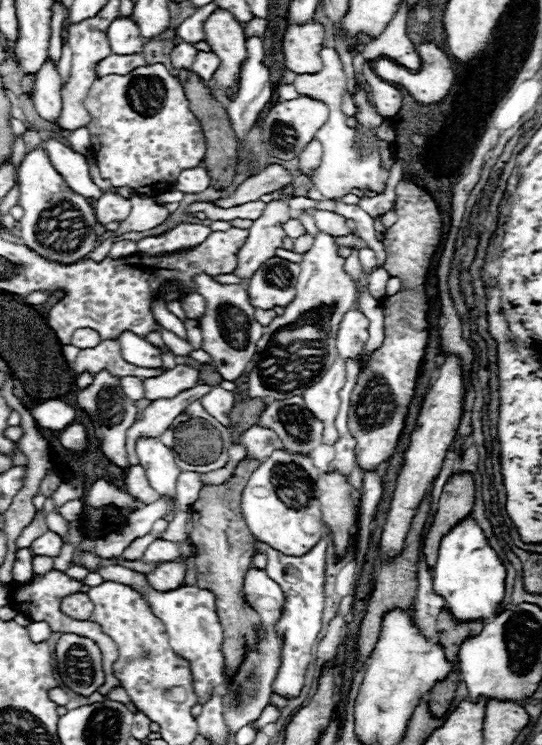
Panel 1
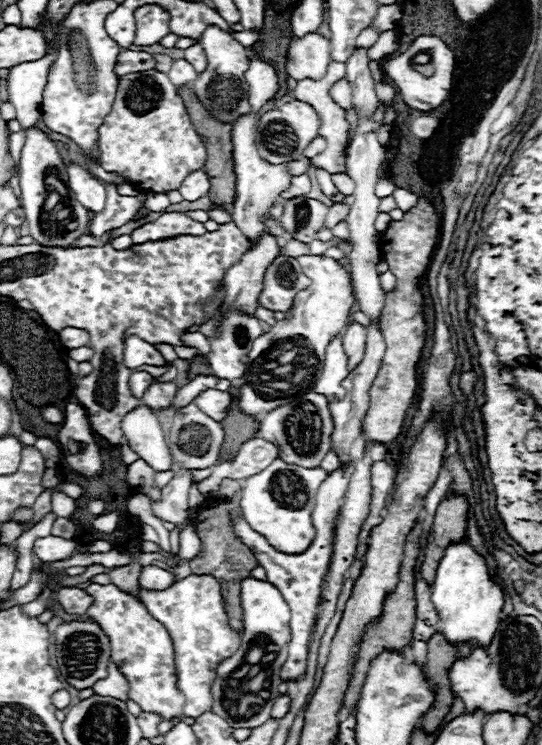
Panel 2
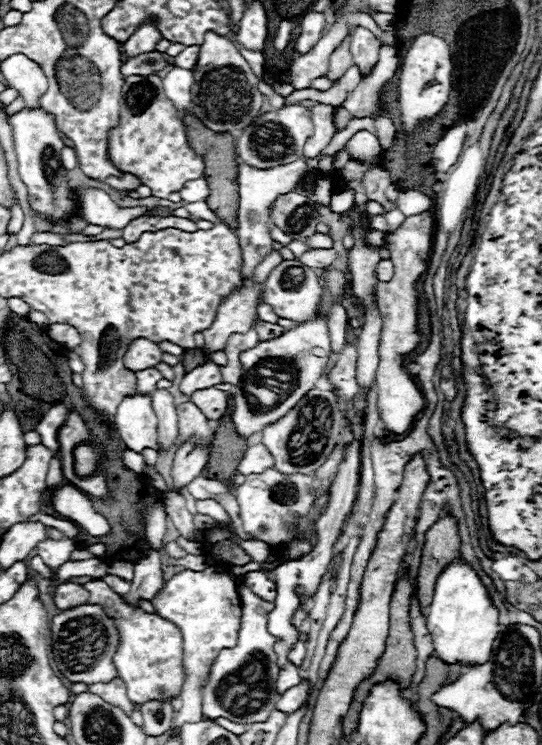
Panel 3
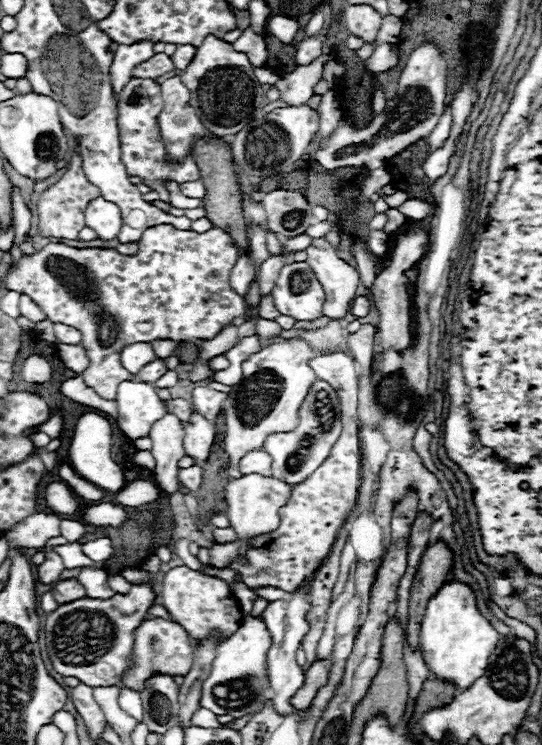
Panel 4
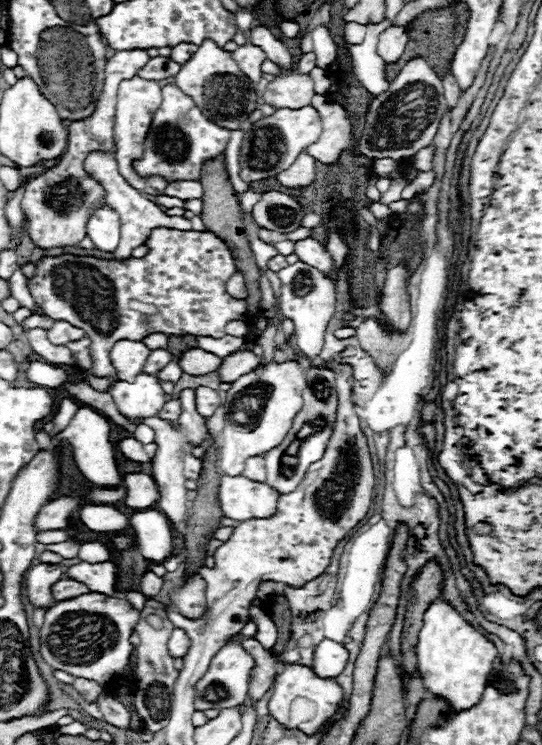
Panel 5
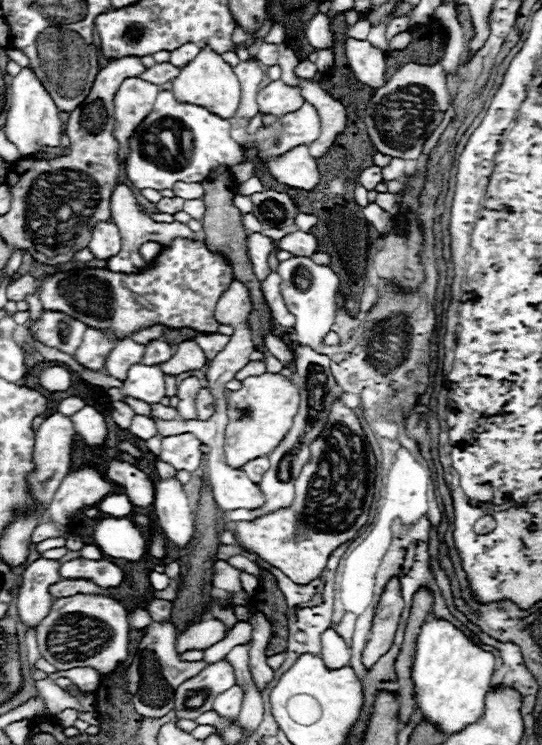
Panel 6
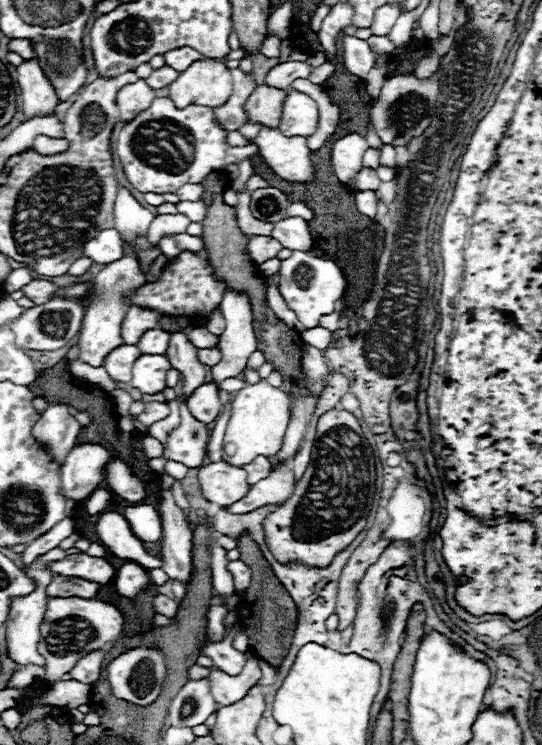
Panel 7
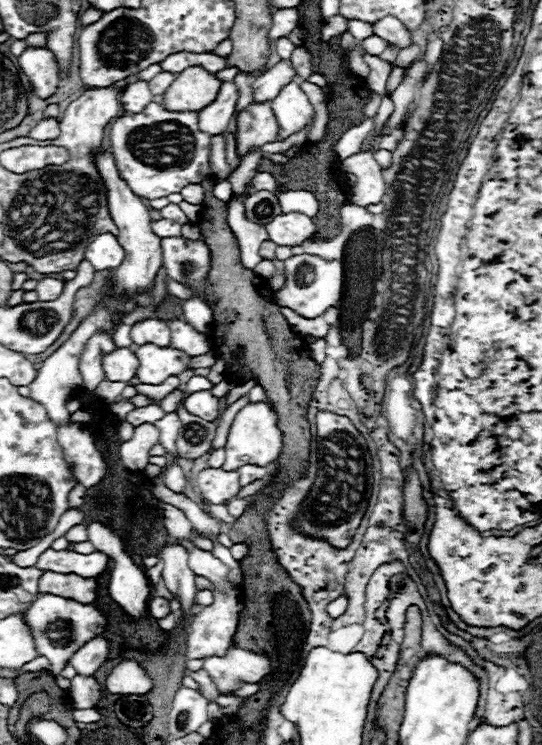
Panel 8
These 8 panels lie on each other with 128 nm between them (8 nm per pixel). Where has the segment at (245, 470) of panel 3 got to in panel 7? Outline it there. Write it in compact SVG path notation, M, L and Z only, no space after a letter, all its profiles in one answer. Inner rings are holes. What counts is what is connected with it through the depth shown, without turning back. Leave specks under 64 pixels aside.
M258 456L250 464L244 464L242 468L248 472L248 484L256 484L264 476L268 476L268 472L270 472L270 460L266 456Z

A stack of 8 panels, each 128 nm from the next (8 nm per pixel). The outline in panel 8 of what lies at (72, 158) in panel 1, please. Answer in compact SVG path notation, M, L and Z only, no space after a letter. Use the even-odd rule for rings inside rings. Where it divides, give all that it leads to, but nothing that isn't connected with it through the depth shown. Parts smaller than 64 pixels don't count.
M110 232L96 236L86 252L84 258L96 268L96 270L114 270L124 260L124 248L118 244L118 238Z

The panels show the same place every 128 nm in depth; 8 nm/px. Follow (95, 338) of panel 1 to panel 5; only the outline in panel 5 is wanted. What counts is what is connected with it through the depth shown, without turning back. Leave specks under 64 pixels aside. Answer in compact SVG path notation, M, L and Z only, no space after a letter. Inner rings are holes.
M60 320L48 332L48 340L52 344L68 344L68 342L76 342L80 338L84 338L84 332L80 328L72 326L68 322L60 322Z

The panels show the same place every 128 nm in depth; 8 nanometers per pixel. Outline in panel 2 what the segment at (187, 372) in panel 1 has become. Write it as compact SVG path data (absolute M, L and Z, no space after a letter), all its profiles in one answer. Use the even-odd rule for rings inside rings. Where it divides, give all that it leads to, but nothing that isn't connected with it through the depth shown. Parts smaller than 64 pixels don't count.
M172 380L172 382L154 382L154 384L148 386L146 394L142 396L142 402L150 408L164 410L164 408L168 408L168 404L172 404L172 396L176 396L176 392L178 392L176 380Z

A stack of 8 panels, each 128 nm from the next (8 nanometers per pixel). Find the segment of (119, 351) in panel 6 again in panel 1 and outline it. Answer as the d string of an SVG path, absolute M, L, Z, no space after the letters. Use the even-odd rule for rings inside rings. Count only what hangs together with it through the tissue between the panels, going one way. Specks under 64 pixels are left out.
M122 332L118 336L122 358L128 364L140 366L140 368L162 368L160 348L150 344L146 338L136 336L134 332Z

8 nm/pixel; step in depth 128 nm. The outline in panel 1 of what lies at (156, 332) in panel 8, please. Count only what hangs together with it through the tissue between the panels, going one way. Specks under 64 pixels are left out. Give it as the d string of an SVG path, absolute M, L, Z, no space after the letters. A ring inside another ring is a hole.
M136 376L120 378L120 386L122 386L122 392L126 394L126 398L130 398L132 402L144 398L144 388L142 388L142 380L140 378L136 378Z

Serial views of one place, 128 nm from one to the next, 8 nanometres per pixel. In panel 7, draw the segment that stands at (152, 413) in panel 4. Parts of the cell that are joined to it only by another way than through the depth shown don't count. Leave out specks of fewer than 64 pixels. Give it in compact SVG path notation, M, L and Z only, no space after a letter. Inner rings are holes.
M142 354L132 364L132 388L138 388L142 394L158 394L166 388L166 372L170 362L166 356Z

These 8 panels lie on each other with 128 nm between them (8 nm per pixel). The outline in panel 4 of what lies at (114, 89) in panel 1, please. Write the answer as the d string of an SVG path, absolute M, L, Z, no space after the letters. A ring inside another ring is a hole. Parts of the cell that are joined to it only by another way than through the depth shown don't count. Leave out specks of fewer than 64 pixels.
M132 78L122 92L118 94L118 128L120 128L120 148L122 148L122 164L128 168L130 176L140 176L142 182L160 194L162 202L168 202L170 194L166 190L166 182L174 180L178 184L192 182L200 178L200 170L192 156L186 156L182 162L170 162L168 152L164 150L158 114L162 110L162 94L160 84L152 78Z

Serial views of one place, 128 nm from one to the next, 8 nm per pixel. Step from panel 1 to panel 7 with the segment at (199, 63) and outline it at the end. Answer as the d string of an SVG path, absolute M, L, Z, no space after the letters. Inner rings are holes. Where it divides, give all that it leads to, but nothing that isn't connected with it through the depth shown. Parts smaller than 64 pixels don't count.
M184 46L184 48L176 48L172 52L166 52L164 58L166 58L166 64L170 68L176 68L178 72L184 72L184 68L188 68L188 64L192 64L196 60L202 60L204 56L200 52L196 52L194 48Z

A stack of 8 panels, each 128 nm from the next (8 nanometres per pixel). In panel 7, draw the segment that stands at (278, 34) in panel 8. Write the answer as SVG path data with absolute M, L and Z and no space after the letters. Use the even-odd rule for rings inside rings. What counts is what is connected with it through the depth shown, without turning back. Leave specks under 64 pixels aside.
M266 38L260 46L260 52L268 58L280 58L280 40L278 38Z

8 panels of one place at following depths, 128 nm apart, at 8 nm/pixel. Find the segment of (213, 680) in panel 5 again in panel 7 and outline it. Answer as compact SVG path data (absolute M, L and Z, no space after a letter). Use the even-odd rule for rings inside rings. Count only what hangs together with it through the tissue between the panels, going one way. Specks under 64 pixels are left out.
M202 678L202 680L188 680L180 692L172 698L170 708L168 708L168 716L172 726L198 726L204 724L206 718L210 716L210 680ZM186 702L194 704L194 712L190 716L182 716L182 706Z

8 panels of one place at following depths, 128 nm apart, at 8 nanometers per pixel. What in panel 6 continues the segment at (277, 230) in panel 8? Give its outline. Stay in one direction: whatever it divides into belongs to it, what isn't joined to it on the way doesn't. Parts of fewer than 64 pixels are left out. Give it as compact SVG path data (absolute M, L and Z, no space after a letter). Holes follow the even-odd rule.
M296 230L288 236L284 236L282 240L278 240L278 246L280 246L280 250L286 250L294 256L306 256L306 258L312 258L312 254L318 252L316 238L302 230Z

